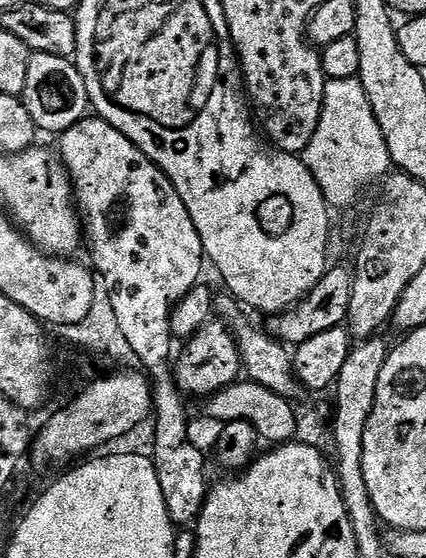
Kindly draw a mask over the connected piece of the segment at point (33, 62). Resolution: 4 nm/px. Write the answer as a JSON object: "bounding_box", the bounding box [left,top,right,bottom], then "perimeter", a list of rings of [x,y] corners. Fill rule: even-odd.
{"bounding_box":[21,52,89,134],"perimeter":[[[48,52],[31,53],[29,75],[25,78],[25,90],[21,99],[40,133],[62,134],[69,130],[69,126],[84,119],[89,112],[85,82],[74,63],[68,57],[54,56]]]}

